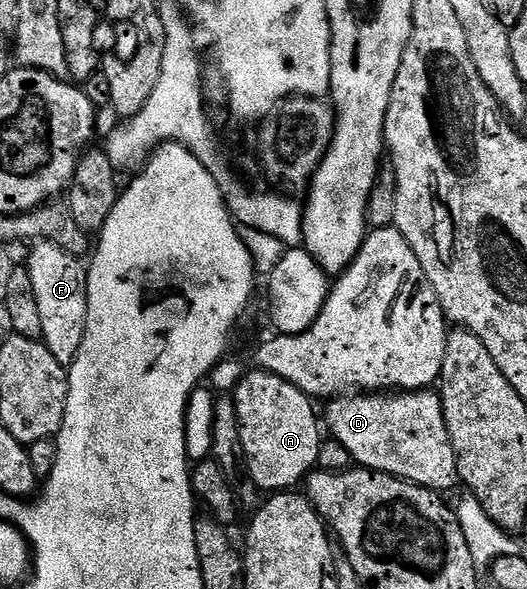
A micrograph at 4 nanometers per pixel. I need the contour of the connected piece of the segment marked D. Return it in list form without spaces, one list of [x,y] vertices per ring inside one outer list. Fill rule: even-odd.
[[[427,388],[424,390],[416,390],[413,392],[370,392],[365,396],[358,396],[362,398],[346,398],[350,396],[338,396],[329,403],[330,406],[324,410],[324,422],[330,425],[329,437],[335,442],[344,444],[344,448],[348,448],[351,459],[363,470],[375,470],[381,474],[391,474],[394,478],[403,478],[406,482],[411,482],[417,486],[423,486],[429,490],[437,490],[439,492],[447,492],[454,485],[459,485],[460,479],[458,477],[458,461],[454,455],[454,449],[450,443],[448,436],[448,424],[444,420],[444,408],[442,407],[442,399],[437,393],[433,394],[433,389]]]

